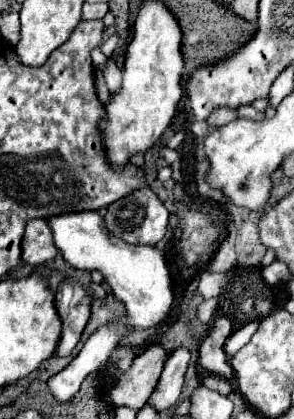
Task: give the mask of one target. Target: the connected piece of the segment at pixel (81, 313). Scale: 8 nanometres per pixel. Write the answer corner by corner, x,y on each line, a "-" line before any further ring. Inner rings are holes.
62,283
55,295
55,307
62,323
62,333
54,357
68,357
76,347
90,317
90,293
80,283

